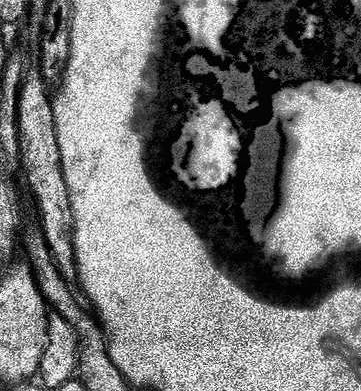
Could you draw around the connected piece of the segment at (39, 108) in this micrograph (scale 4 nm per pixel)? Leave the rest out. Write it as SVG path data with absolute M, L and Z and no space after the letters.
M38 73L27 76L18 97L18 133L20 134L20 169L26 191L32 194L36 202L36 211L40 214L38 226L46 237L46 245L50 247L50 257L58 267L62 277L72 281L76 273L76 230L74 229L74 209L70 201L70 185L66 185L66 173L62 169L62 149L58 149L58 125L54 125L54 99L50 94L49 84Z

